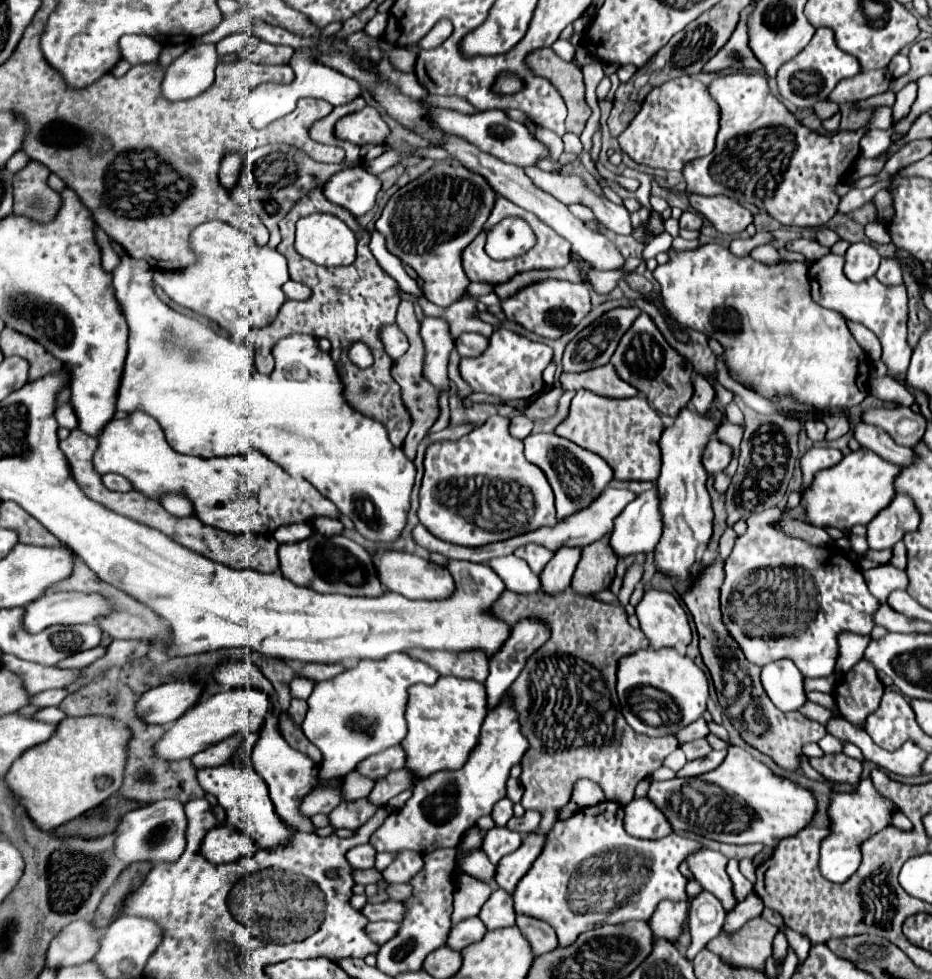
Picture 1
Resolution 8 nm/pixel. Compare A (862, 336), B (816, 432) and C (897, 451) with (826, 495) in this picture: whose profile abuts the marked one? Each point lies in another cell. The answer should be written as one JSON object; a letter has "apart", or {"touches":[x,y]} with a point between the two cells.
{"A":"apart","B":"apart","C":{"touches":[882,457]}}

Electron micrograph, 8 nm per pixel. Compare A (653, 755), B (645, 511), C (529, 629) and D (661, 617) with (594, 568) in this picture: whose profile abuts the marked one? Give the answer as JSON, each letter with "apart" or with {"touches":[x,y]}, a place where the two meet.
{"A":{"touches":[579,593]},"B":{"touches":[612,548]},"C":"apart","D":"apart"}

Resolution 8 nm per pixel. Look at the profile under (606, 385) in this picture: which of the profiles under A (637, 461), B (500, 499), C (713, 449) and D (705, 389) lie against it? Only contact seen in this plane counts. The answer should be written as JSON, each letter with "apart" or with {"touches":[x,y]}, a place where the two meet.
{"A":{"touches":[605,396]},"B":"apart","C":"apart","D":"apart"}

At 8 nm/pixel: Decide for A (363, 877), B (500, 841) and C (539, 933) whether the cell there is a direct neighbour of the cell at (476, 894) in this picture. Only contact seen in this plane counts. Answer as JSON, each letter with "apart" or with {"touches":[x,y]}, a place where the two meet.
{"A":"apart","B":"apart","C":"apart"}

